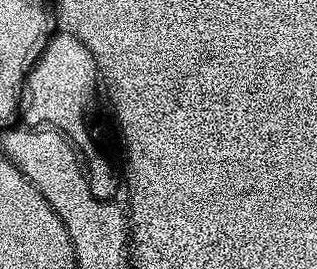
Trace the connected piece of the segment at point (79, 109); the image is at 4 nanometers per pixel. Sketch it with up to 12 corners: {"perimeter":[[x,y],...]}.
{"perimeter":[[53,34],[24,81],[22,119],[65,135],[90,193],[115,200],[121,176],[88,124],[96,56]]}

